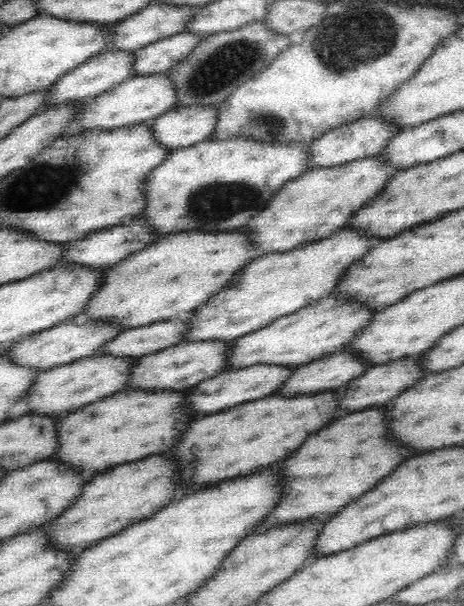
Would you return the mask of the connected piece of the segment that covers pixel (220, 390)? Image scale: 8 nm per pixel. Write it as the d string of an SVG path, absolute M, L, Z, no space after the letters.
M255 364L246 368L228 369L218 376L214 376L214 378L190 387L186 391L188 393L188 396L186 396L188 409L190 409L190 413L194 413L194 416L196 414L205 416L225 411L240 403L270 396L274 394L276 388L282 386L282 382L286 382L286 378L292 376L295 369L294 367L286 367L286 365L270 364Z

